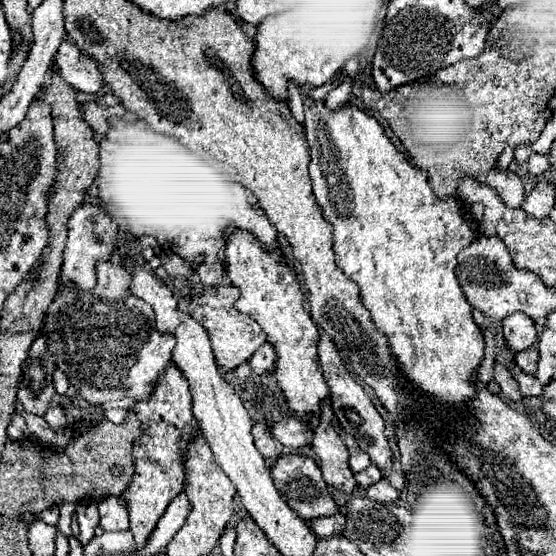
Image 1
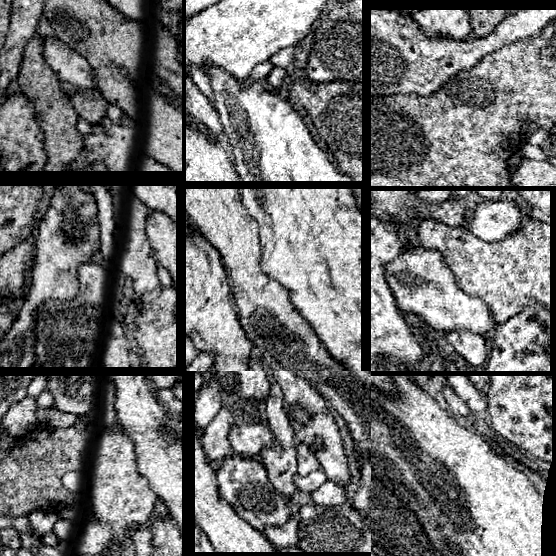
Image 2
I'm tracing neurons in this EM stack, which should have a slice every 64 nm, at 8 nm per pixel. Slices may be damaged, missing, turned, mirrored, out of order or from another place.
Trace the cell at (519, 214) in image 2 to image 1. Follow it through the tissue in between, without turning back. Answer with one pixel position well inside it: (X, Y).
(540, 204)

